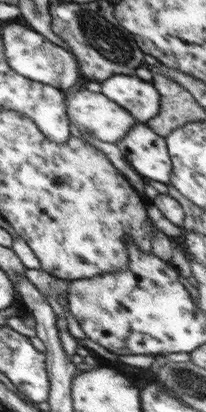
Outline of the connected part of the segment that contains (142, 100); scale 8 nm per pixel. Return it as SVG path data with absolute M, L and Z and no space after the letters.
M114 75L102 83L102 93L130 111L138 123L148 123L160 109L160 95L154 85L136 76Z

